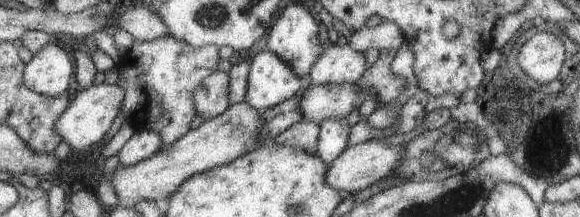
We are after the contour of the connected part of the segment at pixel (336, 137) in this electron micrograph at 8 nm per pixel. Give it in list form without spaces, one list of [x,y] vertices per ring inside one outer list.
[[[346,117],[327,118],[320,123],[320,136],[316,149],[327,164],[338,158],[347,148],[352,125]]]

